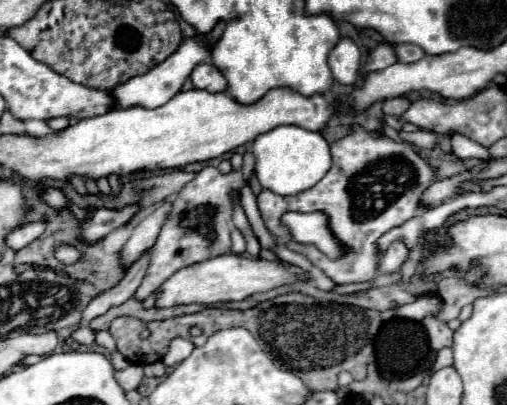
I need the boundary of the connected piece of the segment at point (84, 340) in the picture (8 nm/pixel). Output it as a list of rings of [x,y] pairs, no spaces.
[[[79,326],[73,334],[71,334],[73,340],[77,340],[79,344],[91,344],[95,342],[95,332],[89,328],[89,326]]]

